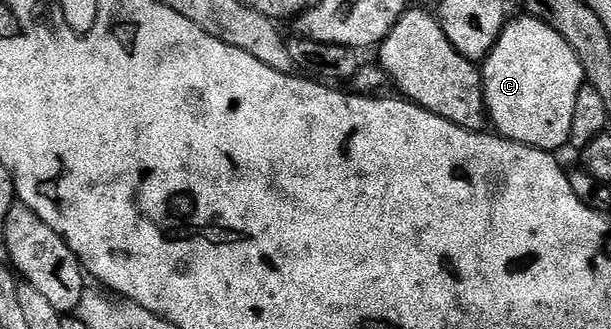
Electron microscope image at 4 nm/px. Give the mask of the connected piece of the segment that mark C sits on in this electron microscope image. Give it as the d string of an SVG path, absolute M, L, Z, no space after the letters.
M530 16L522 17L512 17L504 25L491 53L482 59L485 110L489 115L490 125L491 122L495 125L492 126L494 133L499 137L532 146L538 150L559 152L559 149L563 145L566 147L571 140L571 124L577 92L585 85L583 69L573 48L569 48L567 41L552 26L547 26L541 20Z

